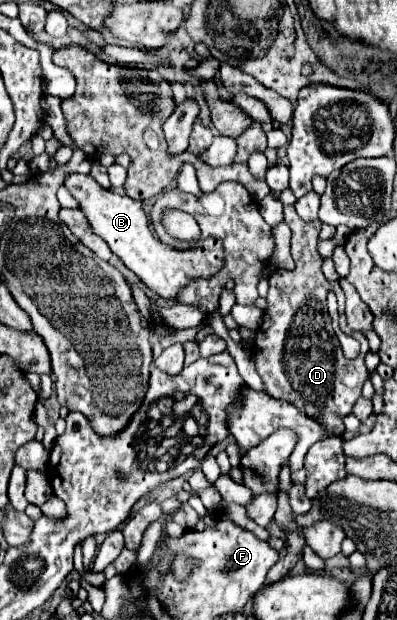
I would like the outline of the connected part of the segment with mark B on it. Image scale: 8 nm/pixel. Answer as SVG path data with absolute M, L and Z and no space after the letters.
M71 174L65 180L65 186L69 192L79 200L83 214L89 218L89 224L97 236L101 236L111 252L119 256L119 260L137 274L137 278L153 290L159 298L177 300L179 292L193 280L209 280L213 278L223 266L223 242L219 238L207 238L197 240L193 248L189 250L177 250L167 244L163 244L149 226L149 220L141 208L141 202L131 200L129 196L115 194L111 190L101 188L91 176L85 174Z

